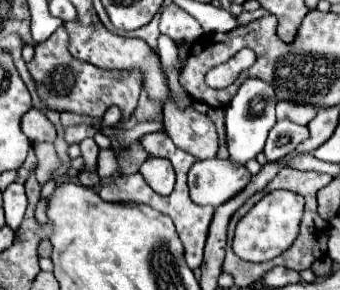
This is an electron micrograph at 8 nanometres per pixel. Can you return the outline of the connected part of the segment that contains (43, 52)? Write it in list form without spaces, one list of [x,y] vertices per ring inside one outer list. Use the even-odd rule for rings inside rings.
[[[64,27],[56,29],[56,33],[46,43],[36,45],[36,55],[28,63],[28,71],[36,83],[40,99],[54,111],[74,111],[80,115],[102,119],[104,113],[112,105],[116,105],[118,109],[122,109],[122,117],[128,119],[138,105],[142,73],[140,71],[106,71],[74,59],[68,53],[68,35]]]

